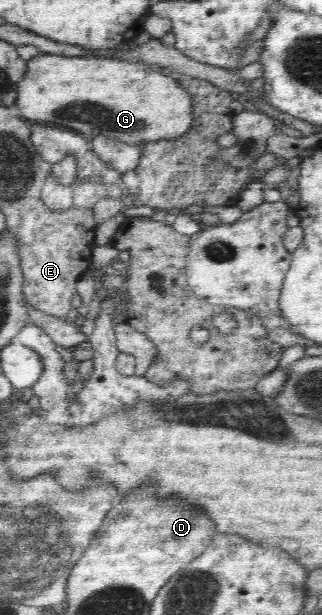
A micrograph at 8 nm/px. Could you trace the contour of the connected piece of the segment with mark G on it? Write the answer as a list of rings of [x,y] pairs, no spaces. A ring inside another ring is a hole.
[[[40,53],[30,61],[27,61],[28,71],[18,83],[18,99],[16,99],[16,111],[22,120],[37,120],[50,127],[72,130],[78,134],[84,133],[85,136],[103,136],[118,140],[124,144],[138,146],[140,152],[143,146],[149,142],[160,142],[161,140],[173,141],[187,132],[191,131],[193,125],[192,96],[188,95],[187,90],[179,83],[179,80],[172,79],[172,76],[164,75],[160,67],[150,65],[144,62],[132,62],[122,58],[100,58],[100,57],[82,57],[82,56],[60,56]]]

